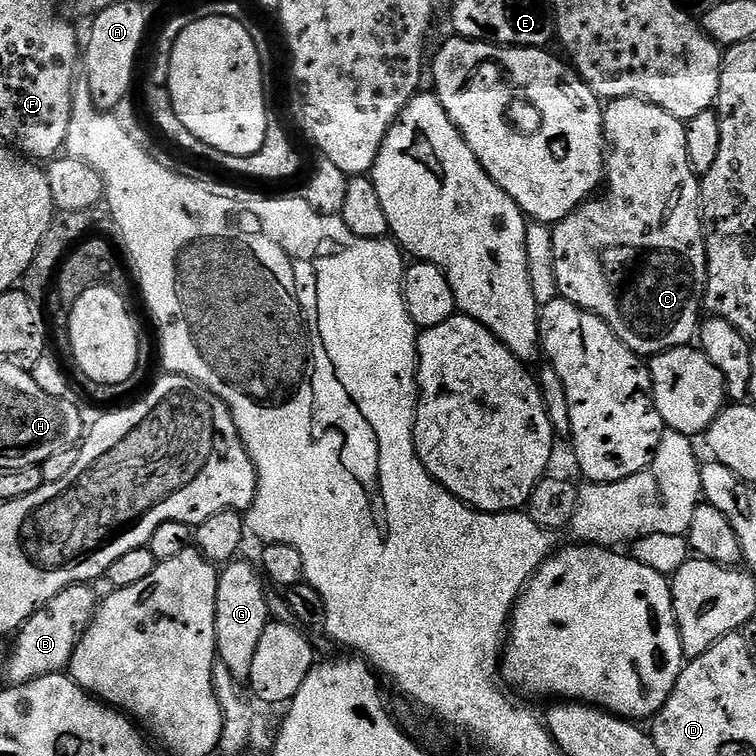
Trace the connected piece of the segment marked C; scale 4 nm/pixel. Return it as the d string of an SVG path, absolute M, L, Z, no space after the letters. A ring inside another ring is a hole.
M627 96L607 101L604 110L604 176L602 191L592 199L579 204L566 218L562 218L552 228L554 240L554 278L556 290L561 300L569 300L587 312L600 316L614 330L614 334L626 347L641 358L651 358L659 352L669 352L675 348L689 347L697 339L702 323L702 301L704 284L708 280L708 255L704 245L704 222L700 214L700 177L690 166L686 154L685 121L666 114L662 106L654 106L637 96Z

